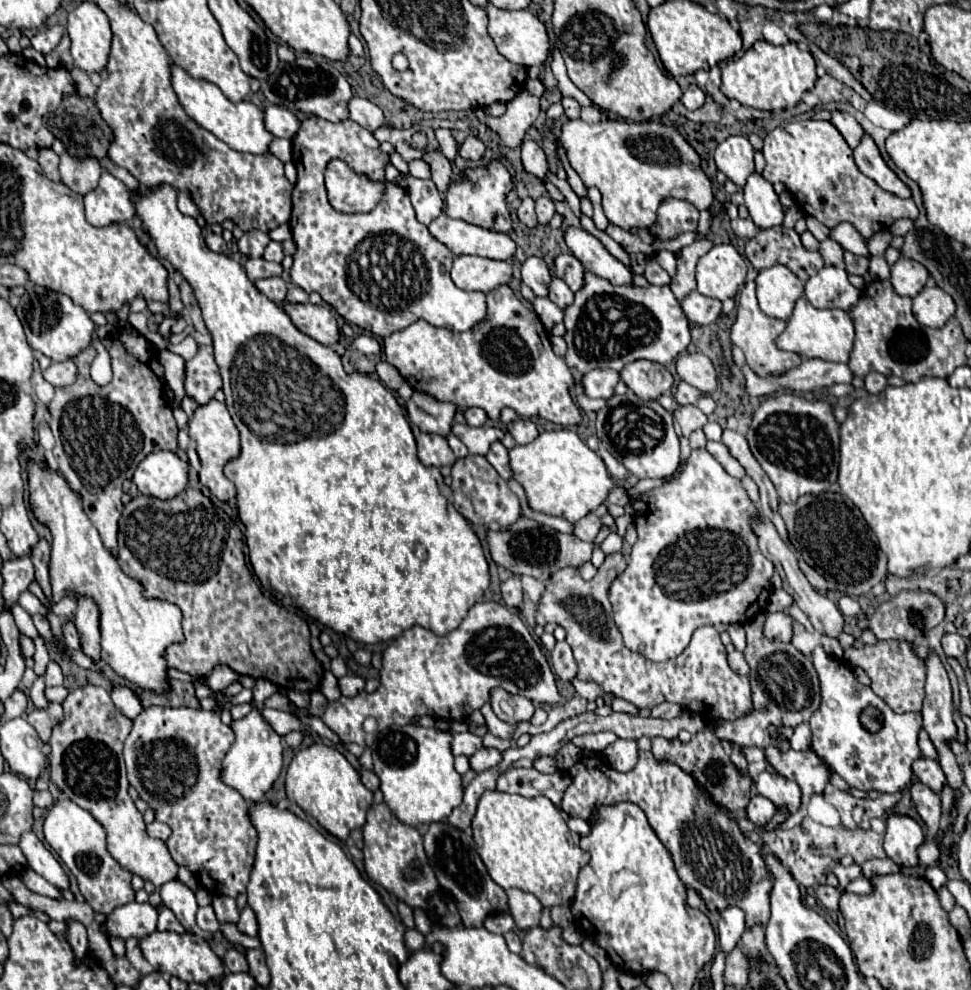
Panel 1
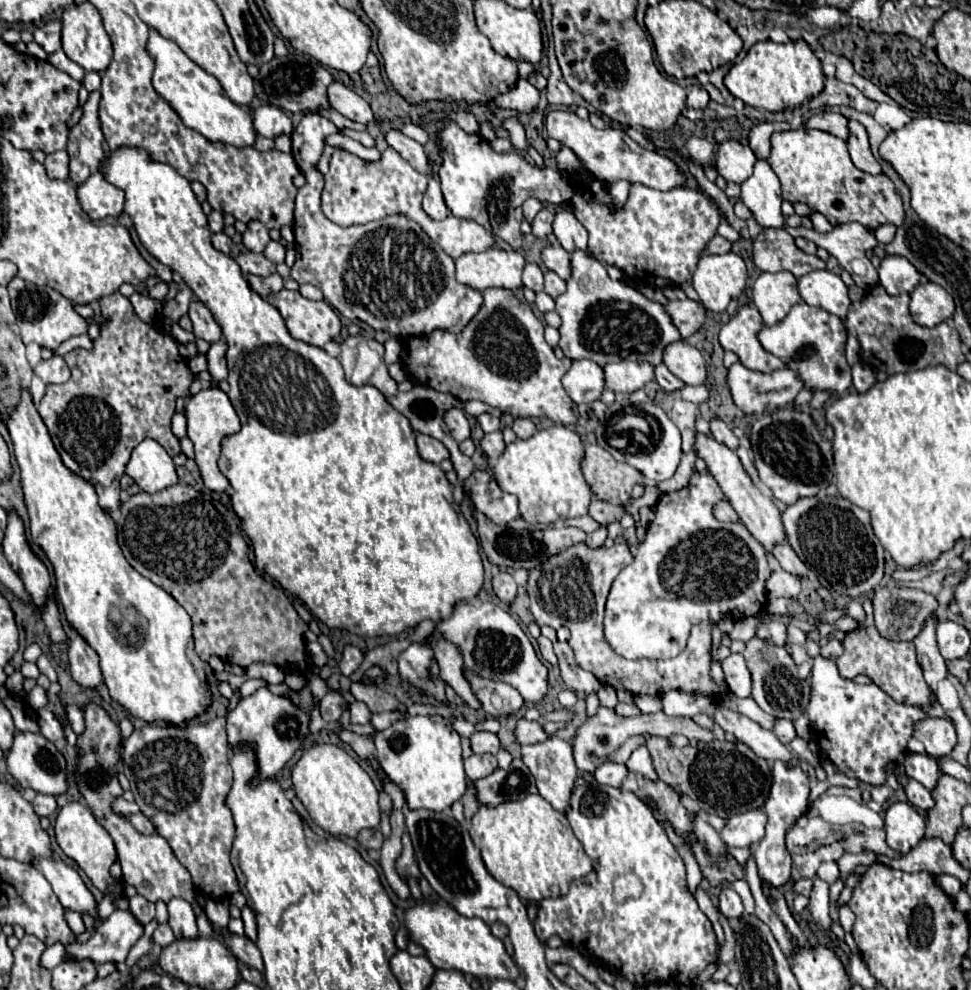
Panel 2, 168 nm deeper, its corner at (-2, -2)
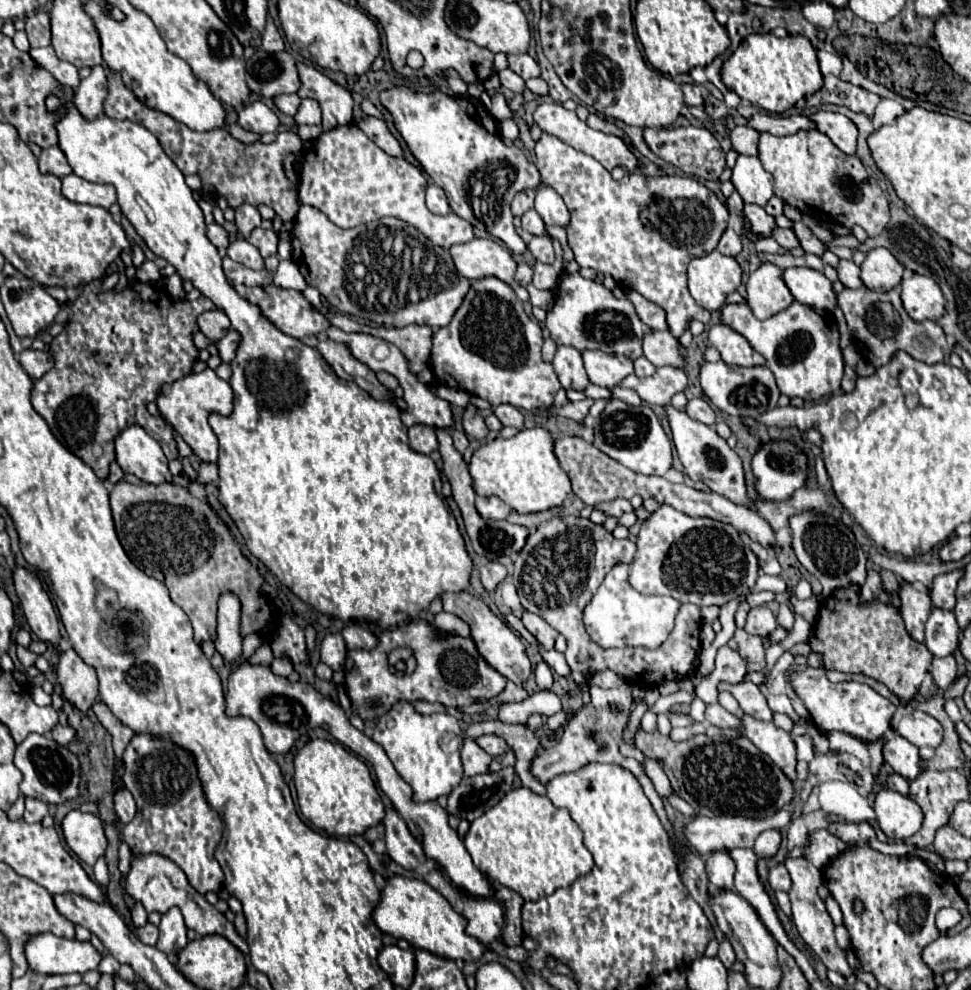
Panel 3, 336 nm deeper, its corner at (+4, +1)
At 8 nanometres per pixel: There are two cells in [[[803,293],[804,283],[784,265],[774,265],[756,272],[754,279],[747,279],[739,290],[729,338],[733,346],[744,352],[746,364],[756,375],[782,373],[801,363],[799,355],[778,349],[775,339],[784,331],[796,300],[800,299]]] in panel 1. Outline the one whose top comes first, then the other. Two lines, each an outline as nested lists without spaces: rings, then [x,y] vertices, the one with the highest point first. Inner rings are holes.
[[[774,265],[768,269],[756,272],[754,280],[758,306],[761,311],[768,317],[787,322],[792,315],[796,300],[803,296],[804,283],[784,265]]]
[[[754,279],[746,280],[741,290],[739,290],[736,300],[737,306],[734,310],[729,338],[733,346],[737,346],[744,352],[746,364],[756,375],[765,376],[782,373],[801,363],[799,355],[778,349],[775,339],[784,331],[786,322],[768,317],[768,315],[765,315],[763,311],[761,311],[758,306]]]

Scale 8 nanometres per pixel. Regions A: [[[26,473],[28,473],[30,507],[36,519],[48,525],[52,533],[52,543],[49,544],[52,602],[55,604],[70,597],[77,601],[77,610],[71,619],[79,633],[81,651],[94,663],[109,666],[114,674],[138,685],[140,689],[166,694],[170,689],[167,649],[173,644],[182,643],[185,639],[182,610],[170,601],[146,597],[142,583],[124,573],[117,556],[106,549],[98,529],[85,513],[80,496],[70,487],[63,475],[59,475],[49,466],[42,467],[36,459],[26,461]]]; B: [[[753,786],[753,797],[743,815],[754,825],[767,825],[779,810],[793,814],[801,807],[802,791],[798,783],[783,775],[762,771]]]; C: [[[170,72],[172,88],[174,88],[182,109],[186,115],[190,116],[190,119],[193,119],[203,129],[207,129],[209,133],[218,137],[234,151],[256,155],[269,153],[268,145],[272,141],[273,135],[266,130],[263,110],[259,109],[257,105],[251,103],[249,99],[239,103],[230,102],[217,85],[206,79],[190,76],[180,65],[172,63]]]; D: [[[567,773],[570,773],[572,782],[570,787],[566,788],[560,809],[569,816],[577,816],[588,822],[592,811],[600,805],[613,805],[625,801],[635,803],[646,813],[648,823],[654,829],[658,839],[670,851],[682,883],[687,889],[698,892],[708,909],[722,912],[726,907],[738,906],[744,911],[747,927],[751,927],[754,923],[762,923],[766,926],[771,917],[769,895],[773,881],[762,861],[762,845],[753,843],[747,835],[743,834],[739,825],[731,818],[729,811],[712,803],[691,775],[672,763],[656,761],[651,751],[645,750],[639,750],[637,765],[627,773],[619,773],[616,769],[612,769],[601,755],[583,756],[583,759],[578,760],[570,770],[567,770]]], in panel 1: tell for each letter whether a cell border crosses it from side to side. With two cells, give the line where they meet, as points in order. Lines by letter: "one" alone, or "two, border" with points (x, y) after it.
A: two, border (76, 600), (81, 596), (89, 596), (97, 606), (99, 612), (98, 626), (101, 662)
B: two, border (754, 793), (765, 796), (778, 810)
C: one
D: one

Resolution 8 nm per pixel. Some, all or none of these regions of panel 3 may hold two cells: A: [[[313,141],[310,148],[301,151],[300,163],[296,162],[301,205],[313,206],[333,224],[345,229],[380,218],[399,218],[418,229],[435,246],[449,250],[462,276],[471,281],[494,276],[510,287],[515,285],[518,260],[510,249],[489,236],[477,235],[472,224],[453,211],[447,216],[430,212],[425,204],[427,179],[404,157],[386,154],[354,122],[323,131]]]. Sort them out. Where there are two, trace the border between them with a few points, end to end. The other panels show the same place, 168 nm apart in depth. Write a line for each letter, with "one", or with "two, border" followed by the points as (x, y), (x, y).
A: two, border (476, 235), (468, 241), (454, 243), (449, 249)

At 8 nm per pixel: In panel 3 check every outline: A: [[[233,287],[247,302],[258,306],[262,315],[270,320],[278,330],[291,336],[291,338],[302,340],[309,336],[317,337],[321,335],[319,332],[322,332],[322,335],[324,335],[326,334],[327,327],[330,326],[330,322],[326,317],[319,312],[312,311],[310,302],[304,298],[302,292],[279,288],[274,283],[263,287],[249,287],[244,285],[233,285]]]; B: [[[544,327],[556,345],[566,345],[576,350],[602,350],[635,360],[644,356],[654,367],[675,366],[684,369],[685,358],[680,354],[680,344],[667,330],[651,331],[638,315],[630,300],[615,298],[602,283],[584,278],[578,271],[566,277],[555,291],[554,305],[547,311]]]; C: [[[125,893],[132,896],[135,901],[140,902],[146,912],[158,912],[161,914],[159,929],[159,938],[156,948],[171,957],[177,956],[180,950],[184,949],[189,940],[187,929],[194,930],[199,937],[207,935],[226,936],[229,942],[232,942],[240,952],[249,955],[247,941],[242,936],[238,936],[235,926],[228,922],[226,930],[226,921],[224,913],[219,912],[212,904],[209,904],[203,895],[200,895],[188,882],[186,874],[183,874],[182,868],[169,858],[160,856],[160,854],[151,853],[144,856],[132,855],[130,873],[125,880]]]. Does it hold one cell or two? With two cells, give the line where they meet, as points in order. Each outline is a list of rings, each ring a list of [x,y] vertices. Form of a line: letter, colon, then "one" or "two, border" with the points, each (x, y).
A: one
B: two, border (651, 331), (647, 331), (641, 337), (641, 351), (643, 355)
C: two, border (161, 915), (168, 909), (176, 907), (187, 928)

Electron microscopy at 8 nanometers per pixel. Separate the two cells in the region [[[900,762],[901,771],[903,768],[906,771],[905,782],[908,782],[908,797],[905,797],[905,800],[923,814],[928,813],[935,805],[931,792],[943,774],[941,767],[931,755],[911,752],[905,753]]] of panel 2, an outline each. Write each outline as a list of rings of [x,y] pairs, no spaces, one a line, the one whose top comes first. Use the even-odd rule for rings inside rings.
[[[905,753],[900,759],[900,769],[906,771],[906,779],[916,779],[926,789],[933,791],[943,772],[935,758],[927,754]]]
[[[906,779],[905,782],[908,782],[908,787],[906,787],[905,800],[910,802],[913,807],[916,807],[916,810],[920,810],[923,814],[928,813],[933,809],[935,805],[934,797],[930,790],[926,789],[924,785],[921,785],[916,779]]]

